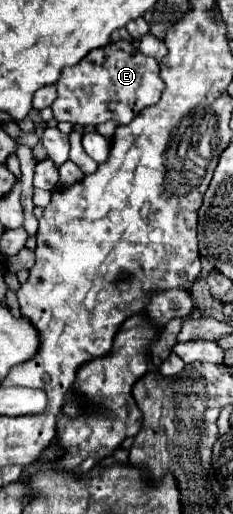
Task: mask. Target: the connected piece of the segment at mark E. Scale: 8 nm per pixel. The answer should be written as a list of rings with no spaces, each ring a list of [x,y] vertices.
[[[117,41],[89,51],[77,65],[65,67],[57,81],[59,95],[51,109],[57,121],[69,121],[73,125],[99,125],[111,119],[127,125],[139,111],[155,105],[161,91],[159,63],[143,55],[129,41]]]

